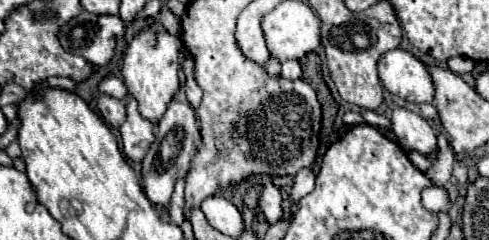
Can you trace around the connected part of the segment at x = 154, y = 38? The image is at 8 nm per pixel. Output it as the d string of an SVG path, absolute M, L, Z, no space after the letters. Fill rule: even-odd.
M144 29L138 33L132 43L128 45L128 51L124 55L122 65L122 77L128 93L138 101L140 115L154 125L162 119L170 99L176 95L180 83L178 83L178 51L180 51L180 39L168 33L156 35L150 29Z

